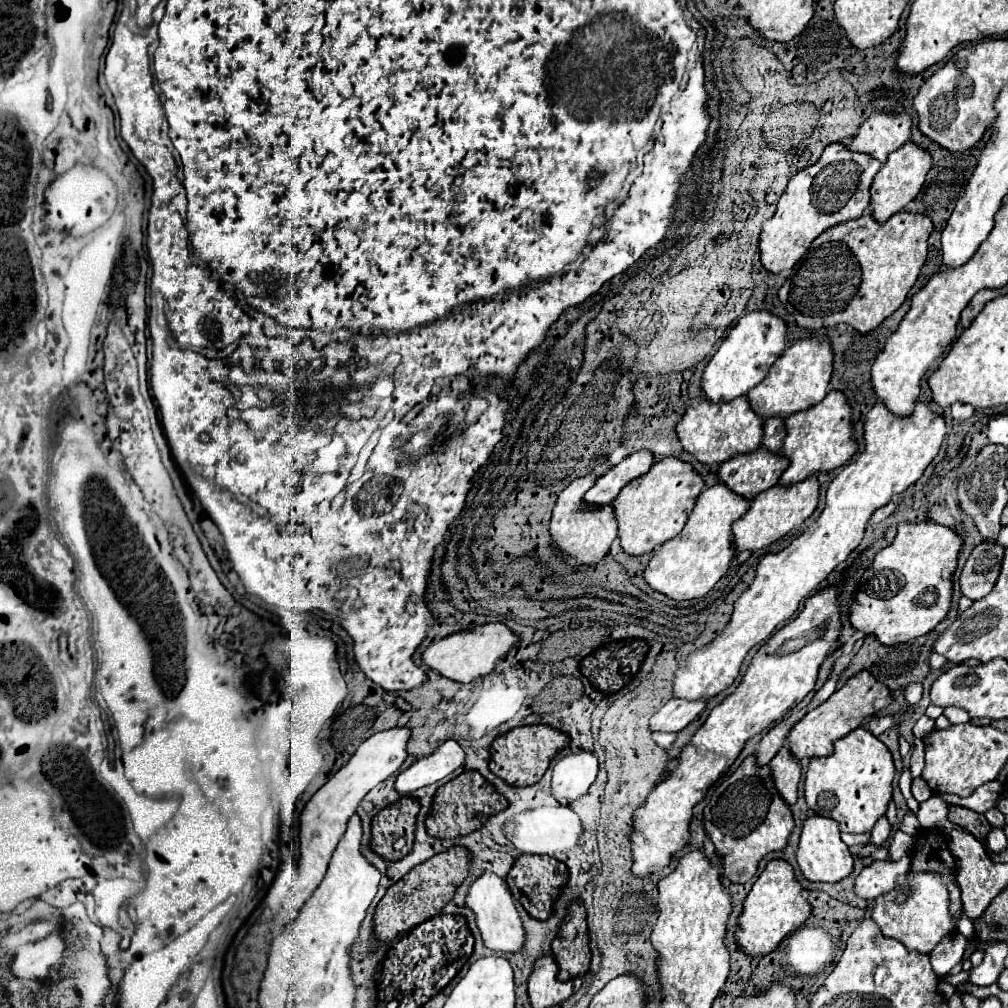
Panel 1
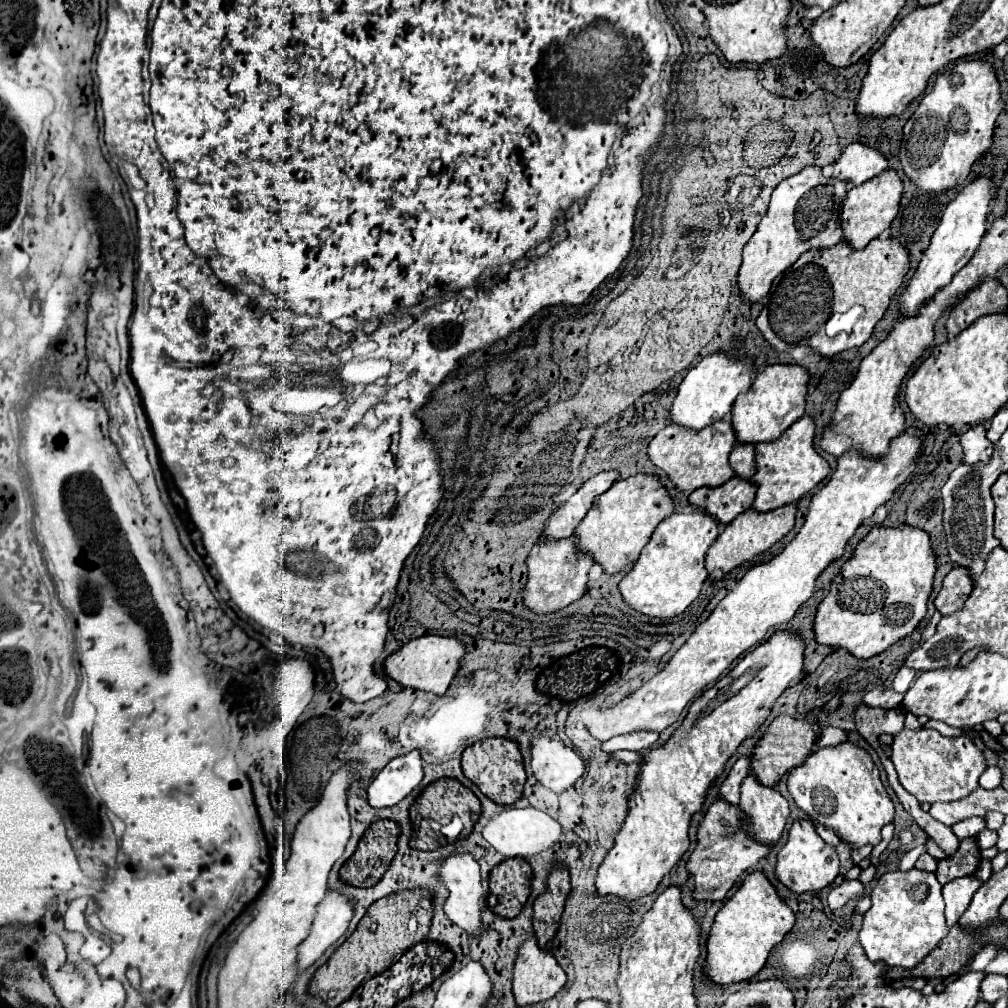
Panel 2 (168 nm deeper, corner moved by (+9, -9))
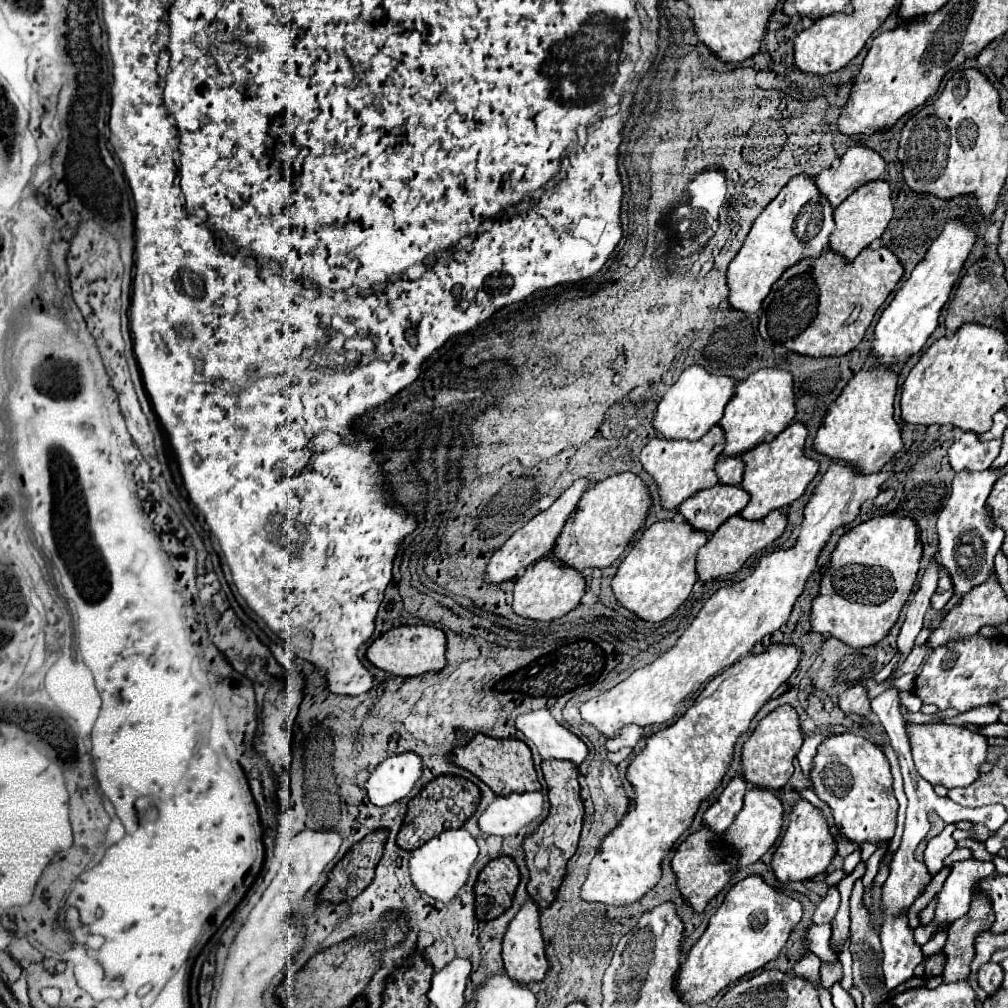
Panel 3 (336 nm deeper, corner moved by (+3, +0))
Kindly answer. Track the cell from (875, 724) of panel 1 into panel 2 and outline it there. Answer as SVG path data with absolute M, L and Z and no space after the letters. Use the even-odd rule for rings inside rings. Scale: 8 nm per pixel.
M820 728L818 738L816 738L816 746L838 746L840 742L846 740L844 730L840 728Z

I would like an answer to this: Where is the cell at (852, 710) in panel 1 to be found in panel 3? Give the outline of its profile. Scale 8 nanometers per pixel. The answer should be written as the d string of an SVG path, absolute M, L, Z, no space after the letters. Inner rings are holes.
M780 705L770 715L766 715L758 727L754 729L752 737L744 743L742 749L742 771L746 781L756 787L766 789L782 789L794 773L794 757L802 747L802 729L798 713L790 705Z

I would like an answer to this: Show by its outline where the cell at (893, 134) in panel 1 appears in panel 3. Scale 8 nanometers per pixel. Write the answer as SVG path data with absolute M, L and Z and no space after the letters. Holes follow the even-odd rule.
M854 145L840 157L840 165L836 169L830 167L818 175L816 185L822 189L822 195L830 199L832 207L836 207L854 189L878 179L884 169L886 161L876 151L864 145Z

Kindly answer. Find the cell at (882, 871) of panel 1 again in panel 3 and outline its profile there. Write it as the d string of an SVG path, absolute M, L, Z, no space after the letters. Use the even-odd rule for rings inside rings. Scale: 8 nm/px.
M830 887L826 897L822 899L822 903L818 905L816 913L814 913L814 923L832 923L836 911L838 911L838 905L840 905L840 891L838 887Z

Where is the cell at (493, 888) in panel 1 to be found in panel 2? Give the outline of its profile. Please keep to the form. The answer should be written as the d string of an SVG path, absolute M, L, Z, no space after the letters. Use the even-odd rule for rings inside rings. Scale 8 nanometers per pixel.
M452 852L448 856L444 856L440 860L440 866L436 870L436 876L440 878L440 882L448 888L448 898L444 902L444 912L446 916L458 924L460 928L464 928L468 934L480 934L480 900L486 898L486 890L482 888L482 880L480 880L480 866L474 860L474 856L470 852Z

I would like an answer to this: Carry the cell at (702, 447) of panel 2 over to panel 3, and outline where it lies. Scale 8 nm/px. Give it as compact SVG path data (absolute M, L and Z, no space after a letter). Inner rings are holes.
M714 425L702 439L698 439L694 443L682 441L682 439L654 437L642 449L640 461L642 461L644 469L656 479L656 483L660 487L660 495L662 495L662 505L666 509L678 507L682 501L686 501L694 493L718 485L718 475L716 475L714 467L716 467L718 457L724 451L724 443L726 443L726 437L724 437L722 427Z

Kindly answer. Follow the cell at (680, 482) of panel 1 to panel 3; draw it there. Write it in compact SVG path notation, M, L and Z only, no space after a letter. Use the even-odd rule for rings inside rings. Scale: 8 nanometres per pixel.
M618 473L596 483L586 491L584 499L580 499L572 519L566 521L566 527L562 529L562 535L554 547L554 555L580 571L586 567L610 567L642 529L650 505L650 491L646 483L634 473Z

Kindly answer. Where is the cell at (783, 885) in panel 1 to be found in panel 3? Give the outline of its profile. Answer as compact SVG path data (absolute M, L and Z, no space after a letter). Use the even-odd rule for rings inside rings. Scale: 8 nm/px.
M750 875L738 881L712 915L708 929L682 961L676 989L688 1003L704 1003L740 977L774 961L786 945L792 929L802 919L800 901L770 887L764 877Z

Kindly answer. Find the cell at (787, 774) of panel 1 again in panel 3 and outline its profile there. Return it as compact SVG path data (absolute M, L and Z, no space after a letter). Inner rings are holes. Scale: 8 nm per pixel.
M752 787L744 795L744 807L738 815L738 821L734 821L724 833L722 839L726 847L732 851L732 855L740 855L740 869L758 861L778 839L784 823L784 805L776 791L766 791L764 787Z

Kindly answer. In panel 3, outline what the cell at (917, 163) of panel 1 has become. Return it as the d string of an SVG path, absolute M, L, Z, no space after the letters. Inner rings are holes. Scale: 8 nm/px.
M876 179L876 181L870 181L862 187L858 187L852 195L848 195L834 209L836 229L834 229L834 235L830 237L830 249L844 255L844 257L850 257L850 261L856 259L862 249L866 249L874 239L878 239L884 233L884 229L888 227L892 215L894 215L892 189L886 181Z

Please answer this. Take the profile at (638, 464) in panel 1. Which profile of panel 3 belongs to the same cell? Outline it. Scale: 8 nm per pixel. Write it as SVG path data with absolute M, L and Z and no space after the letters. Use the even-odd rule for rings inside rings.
M578 479L574 481L574 485L570 489L566 489L556 501L552 507L548 507L546 511L538 513L534 519L530 519L522 529L518 529L496 553L494 557L490 559L488 563L488 569L486 569L486 581L488 583L502 583L502 581L508 581L508 579L514 579L524 567L528 567L530 563L542 559L544 555L548 555L552 549L554 549L554 543L556 539L560 537L566 521L570 519L570 515L576 511L578 507L578 501L582 499L582 495L588 491L590 487L590 481L588 479Z

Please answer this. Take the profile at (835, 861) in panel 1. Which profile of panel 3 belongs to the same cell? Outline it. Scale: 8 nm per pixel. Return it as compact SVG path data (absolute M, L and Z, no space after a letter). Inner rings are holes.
M800 799L794 805L794 811L790 815L790 825L776 849L776 853L772 855L772 869L774 875L784 883L784 881L806 881L806 879L814 879L816 875L824 873L828 869L828 865L832 863L836 855L836 839L830 835L828 823L822 817L820 809L816 809L814 805L810 805L808 801Z

